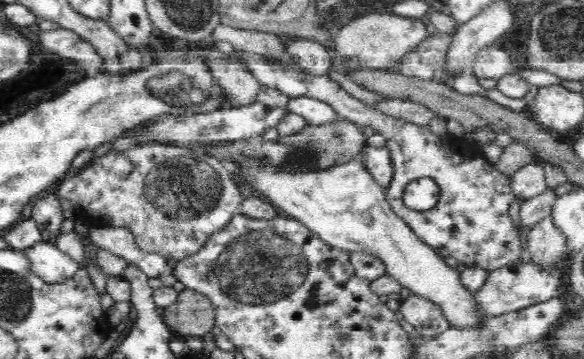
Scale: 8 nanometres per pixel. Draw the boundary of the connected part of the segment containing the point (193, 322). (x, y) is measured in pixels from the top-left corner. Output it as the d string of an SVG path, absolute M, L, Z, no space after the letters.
M185 288L177 295L176 303L159 311L164 323L182 335L208 335L208 331L216 331L212 300L192 289Z

